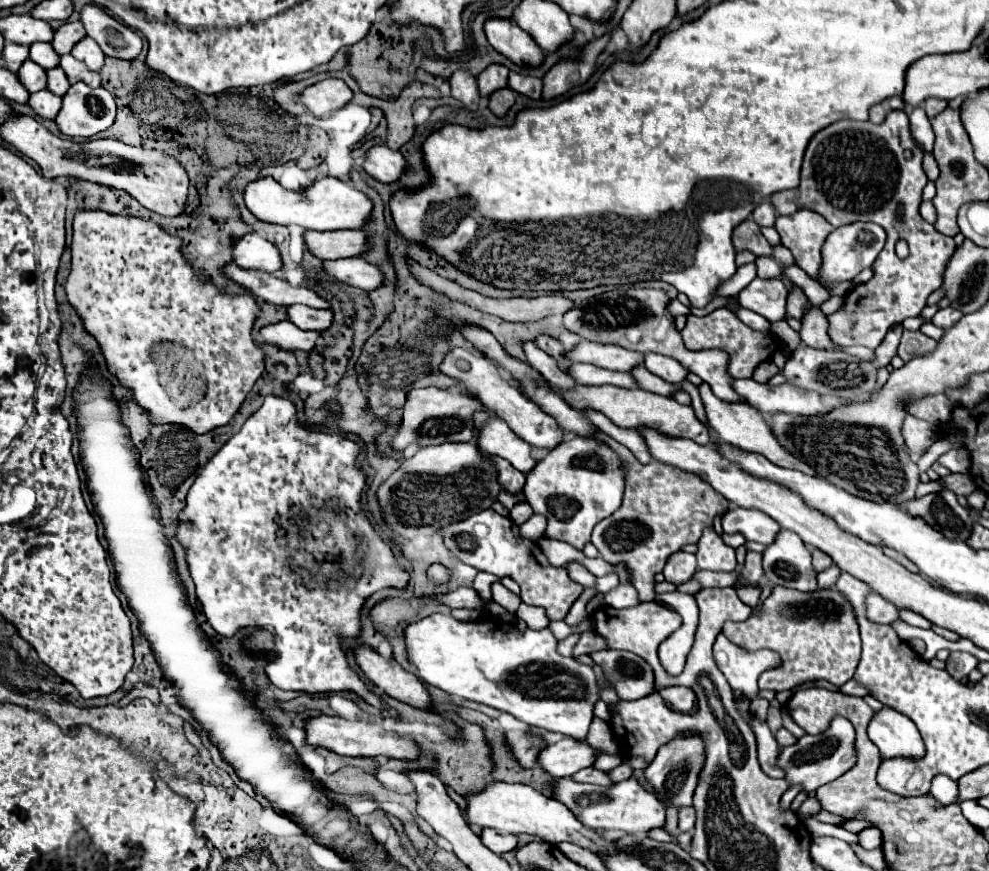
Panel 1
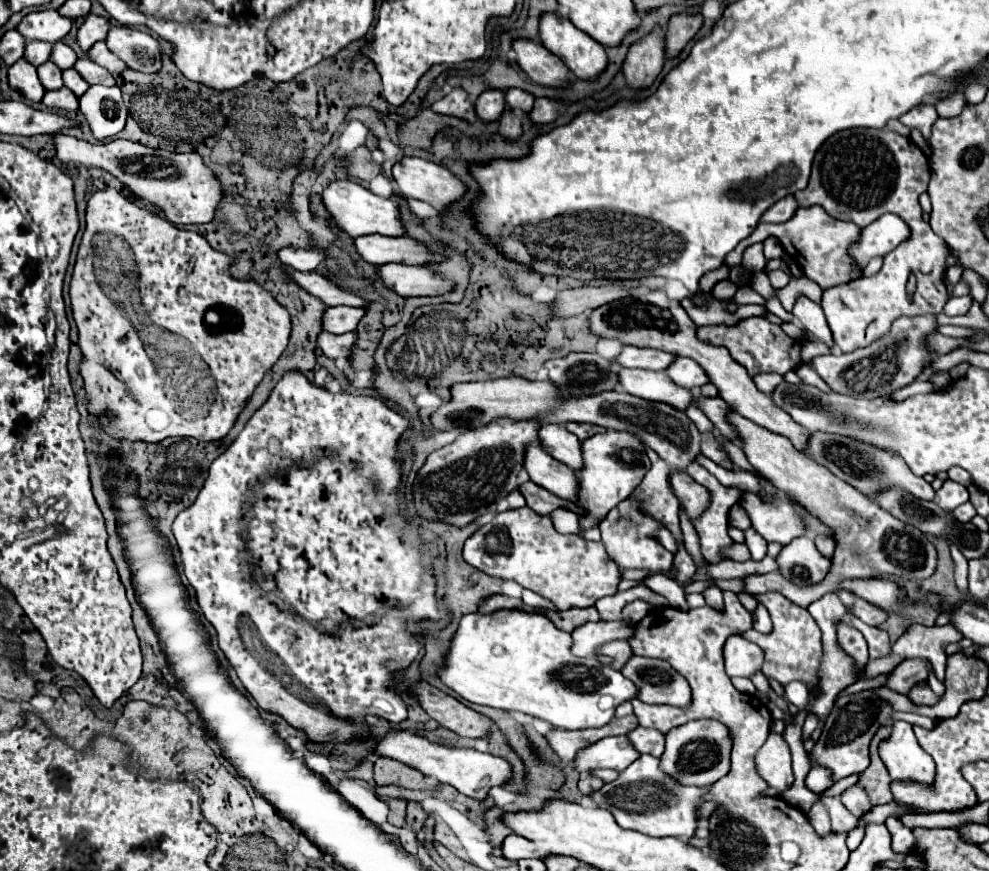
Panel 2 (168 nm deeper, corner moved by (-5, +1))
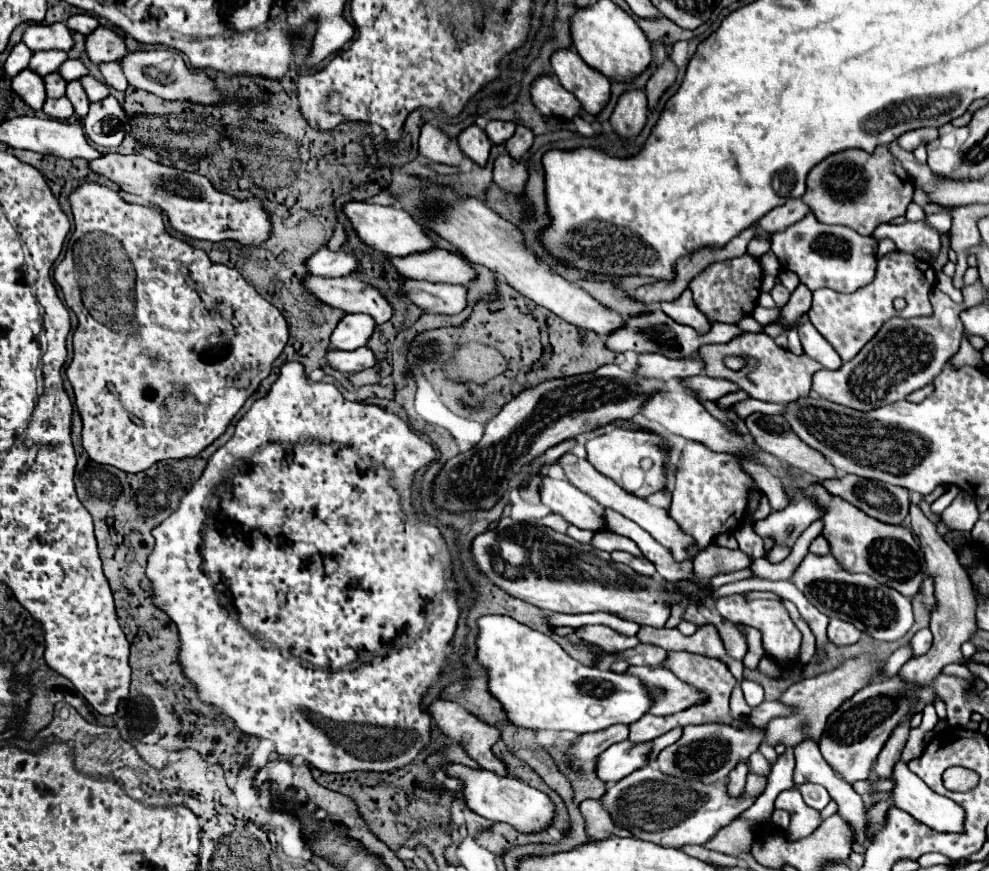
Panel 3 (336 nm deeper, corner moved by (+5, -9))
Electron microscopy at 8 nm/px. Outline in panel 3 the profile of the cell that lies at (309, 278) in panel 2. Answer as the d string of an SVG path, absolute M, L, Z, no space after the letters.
M304 276L304 288L318 298L320 302L342 310L344 314L362 312L382 324L390 320L392 306L386 298L372 286L364 284L358 278L322 278L322 276Z

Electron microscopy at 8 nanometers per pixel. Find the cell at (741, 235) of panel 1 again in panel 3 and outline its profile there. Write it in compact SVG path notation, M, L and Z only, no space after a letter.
M800 322L796 326L796 330L800 334L804 354L814 358L816 362L820 362L828 370L840 368L840 364L842 364L840 356L836 356L836 350L824 340L824 336L820 336L820 332L816 332L816 328L810 322Z

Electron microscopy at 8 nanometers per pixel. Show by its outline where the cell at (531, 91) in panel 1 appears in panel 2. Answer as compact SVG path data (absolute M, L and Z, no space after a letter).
M510 88L506 92L506 104L510 106L510 110L522 110L522 112L530 112L534 106L534 96L518 90L518 88Z

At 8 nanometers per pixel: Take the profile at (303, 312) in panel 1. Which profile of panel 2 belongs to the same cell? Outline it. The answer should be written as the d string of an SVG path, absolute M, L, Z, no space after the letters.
M334 306L324 312L324 330L332 334L354 332L366 308L350 308L350 306Z

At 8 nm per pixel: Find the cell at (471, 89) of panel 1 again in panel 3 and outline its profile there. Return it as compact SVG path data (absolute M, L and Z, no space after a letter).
M426 122L420 134L420 154L432 162L460 166L464 160L464 152L460 152L458 140L448 136L444 130Z

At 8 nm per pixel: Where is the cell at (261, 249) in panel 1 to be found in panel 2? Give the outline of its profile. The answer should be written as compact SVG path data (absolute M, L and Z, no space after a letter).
M284 248L278 252L280 260L296 270L316 270L324 260L326 254L322 248Z

